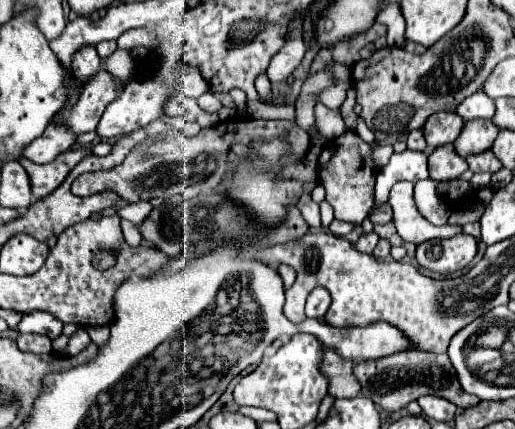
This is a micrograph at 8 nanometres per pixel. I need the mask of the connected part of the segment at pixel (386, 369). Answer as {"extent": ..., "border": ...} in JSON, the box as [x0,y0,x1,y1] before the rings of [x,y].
{"extent":[354,350,478,412],"border":[[[410,350],[392,354],[388,358],[380,358],[376,362],[360,362],[354,366],[354,376],[362,384],[362,394],[366,398],[372,398],[372,402],[388,412],[396,412],[410,402],[418,400],[424,394],[440,396],[450,402],[454,402],[458,408],[470,408],[476,406],[478,398],[460,390],[456,372],[452,370],[452,364],[448,360],[448,354],[432,354],[422,350]]]}

